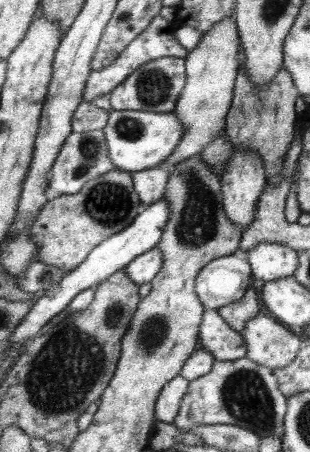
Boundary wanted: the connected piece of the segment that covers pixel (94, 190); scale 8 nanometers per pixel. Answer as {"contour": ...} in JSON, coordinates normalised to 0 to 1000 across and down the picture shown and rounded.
{"contour":[[[384,374],[281,400],[252,429],[216,429],[165,440],[148,462],[123,478],[100,509],[113,535],[129,544],[123,573],[219,604],[248,593],[290,558],[429,493],[461,462],[426,389]]]}

